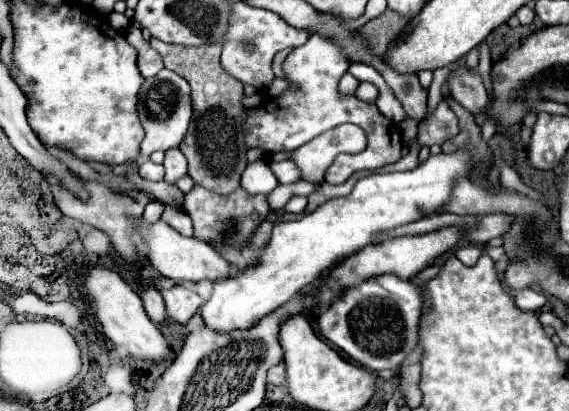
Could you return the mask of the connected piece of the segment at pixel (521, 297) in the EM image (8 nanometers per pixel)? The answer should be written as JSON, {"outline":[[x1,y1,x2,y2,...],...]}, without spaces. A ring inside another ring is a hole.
{"outline":[[512,289,512,293,514,293,516,305,522,311,540,311,544,307,544,303,546,303,546,297,536,293,536,291,532,291,532,289,522,289,522,291,514,291]]}

